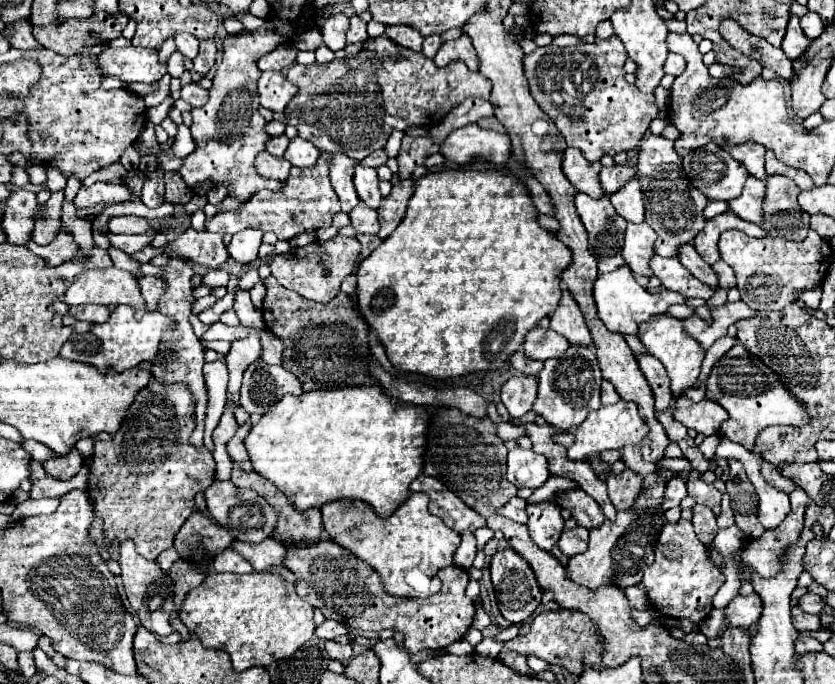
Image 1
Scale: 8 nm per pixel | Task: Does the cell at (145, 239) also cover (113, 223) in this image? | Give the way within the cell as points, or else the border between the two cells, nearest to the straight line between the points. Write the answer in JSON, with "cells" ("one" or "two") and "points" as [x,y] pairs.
{"cells":"two","points":[[107,229],[110,232],[114,232],[114,234],[129,235],[140,235],[150,231]]}

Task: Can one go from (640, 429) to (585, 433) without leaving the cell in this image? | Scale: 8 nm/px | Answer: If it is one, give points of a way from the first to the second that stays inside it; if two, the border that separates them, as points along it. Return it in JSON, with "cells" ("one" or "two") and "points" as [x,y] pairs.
{"cells":"one","points":[[640,433]]}

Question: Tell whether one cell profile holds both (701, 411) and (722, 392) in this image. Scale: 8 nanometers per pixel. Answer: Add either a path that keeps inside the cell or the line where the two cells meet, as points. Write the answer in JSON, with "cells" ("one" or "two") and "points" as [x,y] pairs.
{"cells":"two","points":[[705,397],[708,400],[712,400],[712,402],[717,402],[729,414],[728,420],[726,420],[723,423],[723,425],[721,425],[719,435]]}

